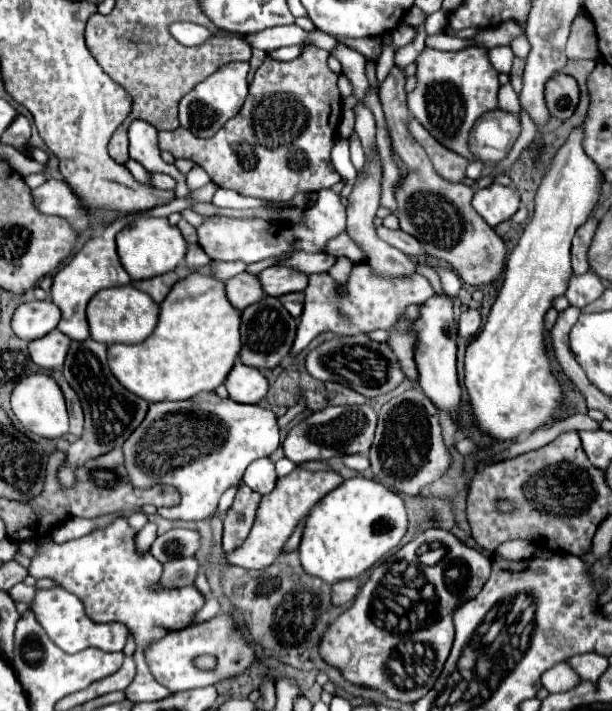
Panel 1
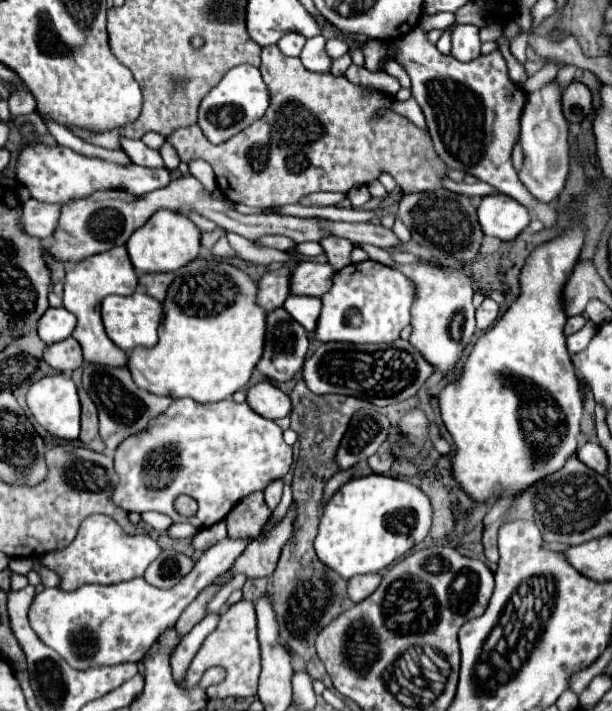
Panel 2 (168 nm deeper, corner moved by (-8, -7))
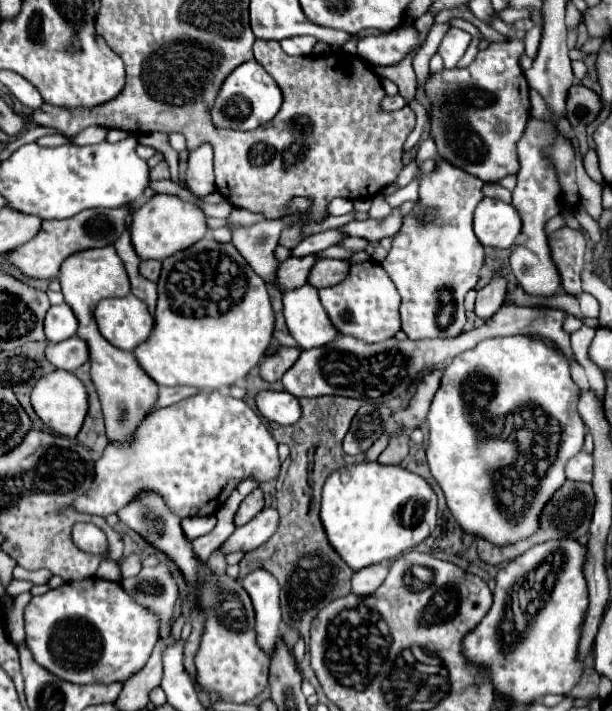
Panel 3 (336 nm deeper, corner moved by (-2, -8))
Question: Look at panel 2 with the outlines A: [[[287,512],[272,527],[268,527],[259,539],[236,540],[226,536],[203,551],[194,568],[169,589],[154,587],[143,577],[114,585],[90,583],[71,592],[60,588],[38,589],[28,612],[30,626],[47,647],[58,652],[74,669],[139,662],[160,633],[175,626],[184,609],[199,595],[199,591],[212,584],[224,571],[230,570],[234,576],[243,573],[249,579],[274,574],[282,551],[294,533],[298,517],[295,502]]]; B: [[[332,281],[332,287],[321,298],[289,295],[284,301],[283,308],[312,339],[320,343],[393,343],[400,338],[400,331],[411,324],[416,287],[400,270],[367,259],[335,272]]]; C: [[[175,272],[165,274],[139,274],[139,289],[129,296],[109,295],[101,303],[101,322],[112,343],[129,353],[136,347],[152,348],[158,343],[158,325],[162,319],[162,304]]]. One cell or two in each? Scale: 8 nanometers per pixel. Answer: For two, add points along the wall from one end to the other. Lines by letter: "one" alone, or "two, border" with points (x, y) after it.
A: two, border (250, 540), (233, 560), (229, 569)
B: two, border (321, 298), (319, 315), (310, 335)
C: two, border (139, 288), (151, 297), (162, 303)

